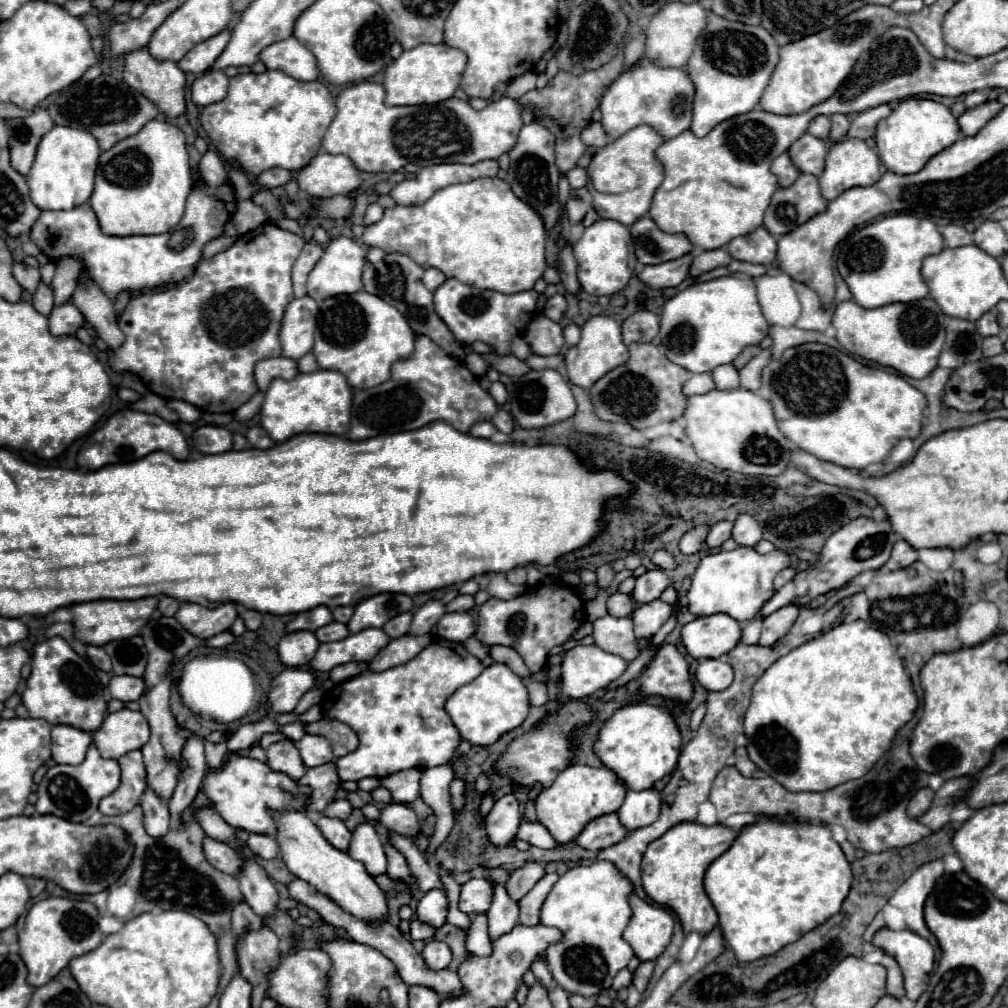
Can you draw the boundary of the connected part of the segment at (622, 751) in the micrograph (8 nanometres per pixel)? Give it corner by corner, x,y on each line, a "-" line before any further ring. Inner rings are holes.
645,702
629,704
611,714
599,728
597,740
593,744
595,756
605,768
615,772
617,780
629,790
647,790
657,780
673,772
681,748
681,736
677,724
669,710
661,706
651,706

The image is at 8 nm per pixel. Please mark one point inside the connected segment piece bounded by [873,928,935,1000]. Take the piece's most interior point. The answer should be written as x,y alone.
915,955

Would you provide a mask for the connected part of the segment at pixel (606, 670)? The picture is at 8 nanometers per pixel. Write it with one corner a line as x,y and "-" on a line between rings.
575,644
569,648
561,662
563,698
581,700
605,688
611,680
625,672
627,664
621,656
609,654
595,644

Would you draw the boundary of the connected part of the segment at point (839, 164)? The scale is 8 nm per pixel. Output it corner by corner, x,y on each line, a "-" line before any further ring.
845,138
841,142
835,142
825,158
825,172
819,176
819,188
823,198
835,200
845,190
855,186
871,186
881,178
881,164
879,156
859,138

